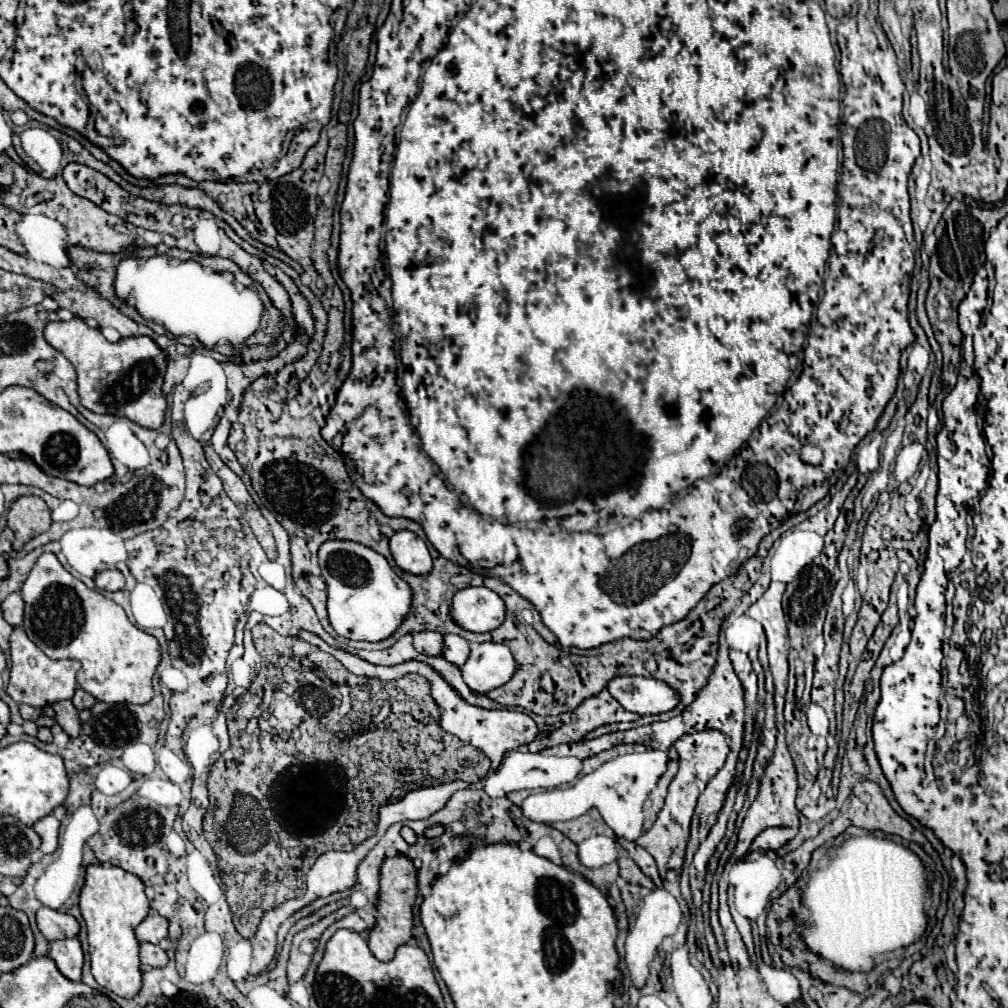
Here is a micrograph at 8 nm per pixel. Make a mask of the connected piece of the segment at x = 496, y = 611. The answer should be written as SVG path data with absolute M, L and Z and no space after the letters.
M466 587L454 595L450 615L452 619L474 633L496 629L504 621L504 601L488 587Z

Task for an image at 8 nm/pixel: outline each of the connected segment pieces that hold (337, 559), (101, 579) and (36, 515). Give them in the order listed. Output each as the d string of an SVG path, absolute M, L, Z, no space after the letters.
M326 541L320 547L320 569L328 585L328 617L338 635L362 641L388 639L408 617L412 589L374 549L352 541Z
M110 569L110 571L102 571L94 577L98 589L102 591L120 591L124 589L124 575L118 569Z
M20 497L8 511L8 527L14 531L14 551L20 551L32 537L48 531L52 525L50 509L40 497Z

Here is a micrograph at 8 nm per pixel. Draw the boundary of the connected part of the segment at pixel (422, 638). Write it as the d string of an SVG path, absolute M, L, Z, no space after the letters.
M420 631L414 633L414 647L424 655L440 655L444 649L444 635L436 631Z

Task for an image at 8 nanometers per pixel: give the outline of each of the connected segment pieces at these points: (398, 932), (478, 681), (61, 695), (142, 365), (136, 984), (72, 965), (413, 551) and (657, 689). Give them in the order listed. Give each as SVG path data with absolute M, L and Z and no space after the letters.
M396 855L392 859L386 859L380 869L380 901L378 901L378 917L376 925L370 931L370 951L380 961L390 961L396 953L396 949L412 939L412 907L418 895L418 879L416 879L416 867L412 861L404 855Z
M472 643L470 657L460 671L470 689L488 693L512 679L516 661L510 649L502 643Z
M14 627L10 635L10 655L12 655L12 665L10 665L10 681L6 687L6 693L16 701L16 703L26 703L32 705L34 709L40 709L44 705L52 705L56 701L72 699L72 693L76 691L76 673L80 669L78 661L54 661L50 659L34 641L28 639L24 627Z
M74 317L70 321L48 323L44 329L44 337L56 351L60 351L74 365L78 373L78 395L86 409L94 413L110 413L110 415L126 417L146 429L160 429L160 425L164 423L164 413L166 413L166 397L162 393L162 381L166 373L166 355L150 337L128 337L128 339L110 343L100 333L100 329L88 327L86 321L80 317Z
M90 865L86 869L86 881L80 893L80 911L88 927L92 975L98 985L110 989L118 997L132 999L142 989L142 971L138 959L140 941L134 935L134 929L146 919L150 905L144 893L144 883L112 865Z
M78 937L52 941L48 957L56 961L56 965L64 977L68 977L70 981L80 981L82 965L84 965L84 951L82 951Z
M398 531L390 537L390 551L402 571L426 575L432 569L432 557L426 543L412 531Z
M616 677L608 683L616 701L638 715L658 715L678 705L678 693L654 677Z

